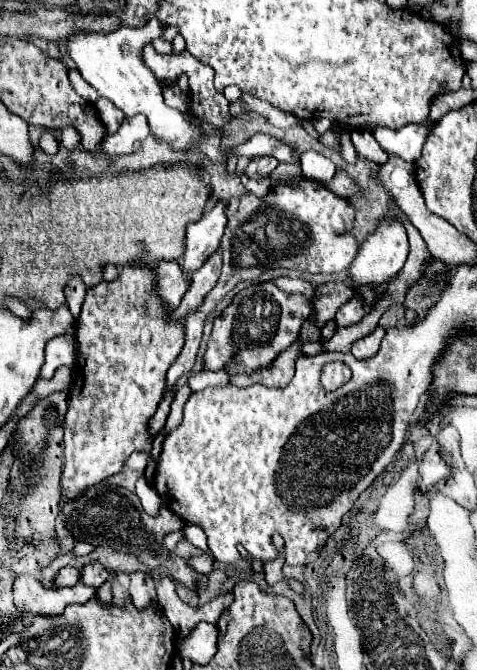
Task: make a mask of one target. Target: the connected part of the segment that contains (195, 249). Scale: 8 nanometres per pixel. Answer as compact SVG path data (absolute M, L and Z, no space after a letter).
M215 203L203 217L191 225L187 225L187 237L185 237L185 251L179 259L181 271L189 277L193 271L197 271L205 257L213 255L219 249L219 241L223 237L227 217L225 217L225 205Z

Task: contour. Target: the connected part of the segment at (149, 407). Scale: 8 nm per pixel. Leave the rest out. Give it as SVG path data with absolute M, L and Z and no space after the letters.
M125 265L119 267L117 281L99 283L97 287L87 289L83 311L75 327L79 357L73 369L73 385L69 389L69 409L65 415L65 467L61 475L63 503L77 499L89 487L95 487L103 479L119 473L133 451L145 449L151 451L151 439L147 433L149 419L155 415L163 399L165 373L181 353L183 325L169 323L169 311L155 295L153 281L149 295L147 277L155 277L155 267Z

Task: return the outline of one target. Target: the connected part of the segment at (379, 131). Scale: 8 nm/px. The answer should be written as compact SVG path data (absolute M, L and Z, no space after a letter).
M407 125L401 129L377 127L373 131L373 137L377 139L377 143L383 147L387 155L395 155L413 163L417 161L417 157L421 157L421 149L427 133L429 131L425 125Z

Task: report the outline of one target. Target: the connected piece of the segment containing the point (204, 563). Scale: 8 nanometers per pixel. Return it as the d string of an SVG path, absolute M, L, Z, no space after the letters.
M205 553L205 555L201 555L201 557L193 557L193 559L189 559L187 561L191 567L195 567L199 573L203 573L203 575L209 575L211 571L213 571L213 557L211 557L211 553Z

